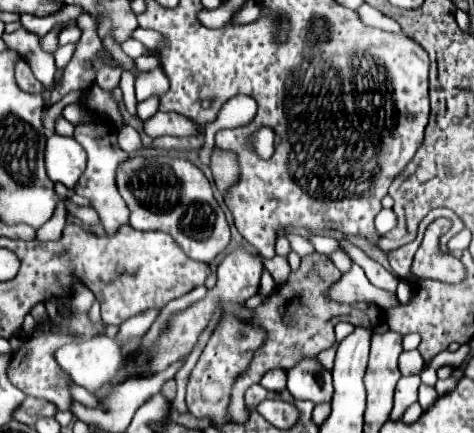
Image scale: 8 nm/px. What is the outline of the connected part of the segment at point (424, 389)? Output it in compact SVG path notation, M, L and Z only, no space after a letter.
M426 384L420 386L420 398L418 398L418 402L420 402L422 410L430 408L430 406L436 402L436 398L438 398L438 394L436 394L434 386L426 386Z

